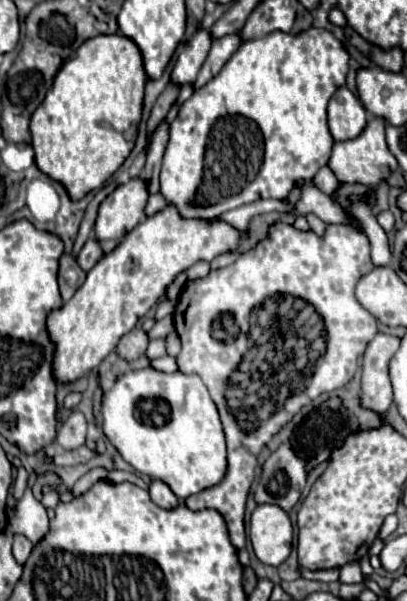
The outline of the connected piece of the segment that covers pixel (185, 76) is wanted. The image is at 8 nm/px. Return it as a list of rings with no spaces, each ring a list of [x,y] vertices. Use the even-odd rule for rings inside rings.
[[[198,28],[196,34],[184,44],[184,50],[178,56],[178,62],[172,70],[172,82],[180,84],[180,86],[194,82],[204,60],[206,60],[206,56],[208,56],[210,44],[212,44],[210,32],[204,28]]]

